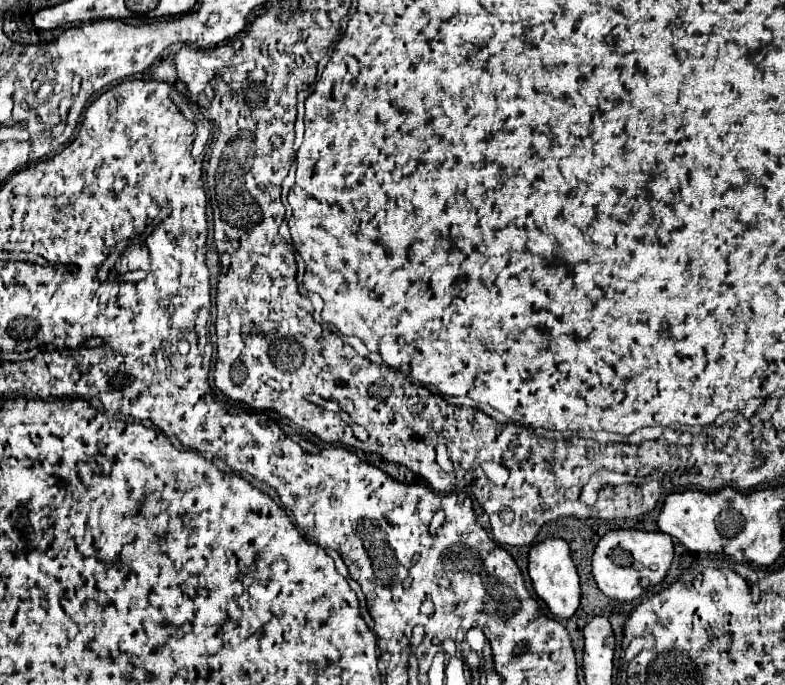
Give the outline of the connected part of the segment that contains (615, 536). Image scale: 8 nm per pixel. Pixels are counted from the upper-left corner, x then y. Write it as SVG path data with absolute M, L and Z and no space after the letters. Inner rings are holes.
M620 529L608 531L596 545L592 557L592 573L598 583L598 589L616 601L634 601L644 593L644 581L650 585L660 583L674 559L672 537L666 533L648 533L648 531L634 531L634 529Z

